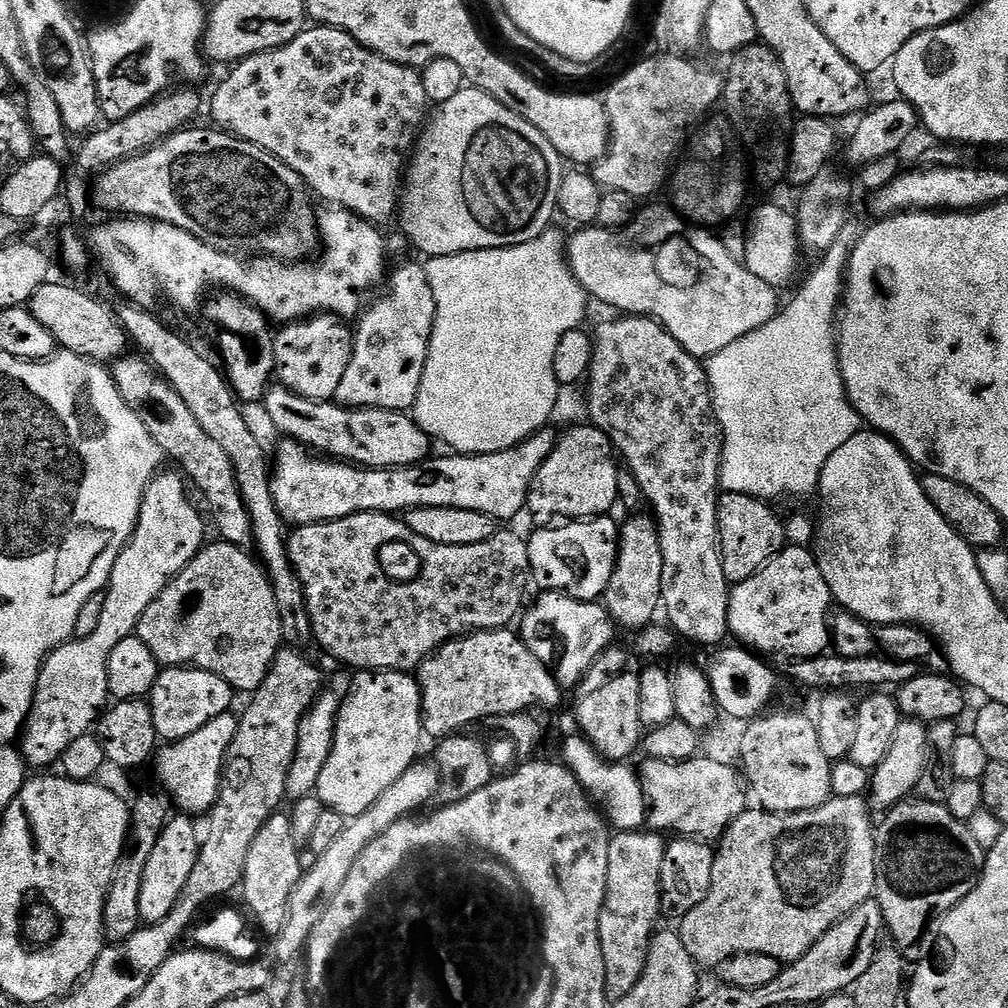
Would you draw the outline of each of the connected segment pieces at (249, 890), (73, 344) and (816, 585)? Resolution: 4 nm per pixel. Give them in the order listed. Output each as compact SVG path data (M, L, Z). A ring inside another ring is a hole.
M287 815L271 816L258 830L258 838L250 848L250 858L246 860L246 870L242 881L242 893L250 911L256 920L268 932L279 934L288 920L288 903L300 884L301 849L296 847L292 833L292 821Z
M43 284L36 291L31 310L38 322L54 334L57 345L63 351L73 352L93 362L115 362L129 351L128 334L121 326L117 313L72 284Z
M788 546L761 572L729 591L728 631L753 653L765 657L788 655L787 659L792 662L809 660L829 651L833 608L830 586L822 578L815 555L809 549L807 552L804 548Z

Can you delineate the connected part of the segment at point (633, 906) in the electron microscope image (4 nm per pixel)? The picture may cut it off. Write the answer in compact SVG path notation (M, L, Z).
M641 830L639 832L617 831L610 844L610 874L608 893L604 899L598 934L602 942L602 958L606 962L606 998L615 1002L626 998L642 978L648 962L648 952L652 949L652 938L658 931L656 923L662 920L660 907L664 901L662 891L662 870L668 854L668 844L659 832Z

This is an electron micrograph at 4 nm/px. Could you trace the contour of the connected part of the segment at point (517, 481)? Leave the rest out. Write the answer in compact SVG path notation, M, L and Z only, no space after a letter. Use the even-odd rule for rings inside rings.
M541 430L523 440L505 452L482 454L481 456L461 456L448 454L445 460L429 459L415 468L397 468L395 470L377 470L361 468L355 464L345 464L331 458L321 458L313 454L304 445L295 440L285 439L284 445L274 452L274 463L270 468L274 502L280 511L280 517L289 525L324 524L327 520L341 520L359 512L387 512L389 514L407 514L416 508L449 508L450 510L470 510L482 514L497 522L512 520L528 507L528 495L536 475L550 458L556 448L557 433Z

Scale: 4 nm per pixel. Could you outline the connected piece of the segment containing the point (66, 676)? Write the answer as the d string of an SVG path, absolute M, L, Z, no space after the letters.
M161 471L148 483L144 505L140 508L140 523L114 562L108 587L103 593L104 609L98 630L49 652L40 669L32 709L28 711L22 729L22 751L25 761L33 769L51 769L48 767L63 758L71 744L77 744L93 731L110 700L108 663L110 654L114 654L114 646L134 635L145 610L205 547L204 520L188 501L185 477L179 471L171 471Z

